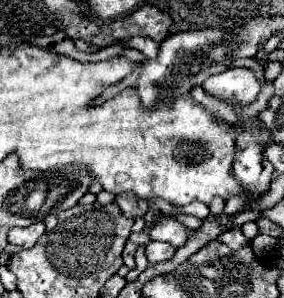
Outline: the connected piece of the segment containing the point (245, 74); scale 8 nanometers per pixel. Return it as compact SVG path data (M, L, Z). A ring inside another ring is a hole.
M233 67L229 71L209 77L203 85L203 91L221 101L233 101L237 105L249 105L257 99L261 83L257 81L251 69Z

